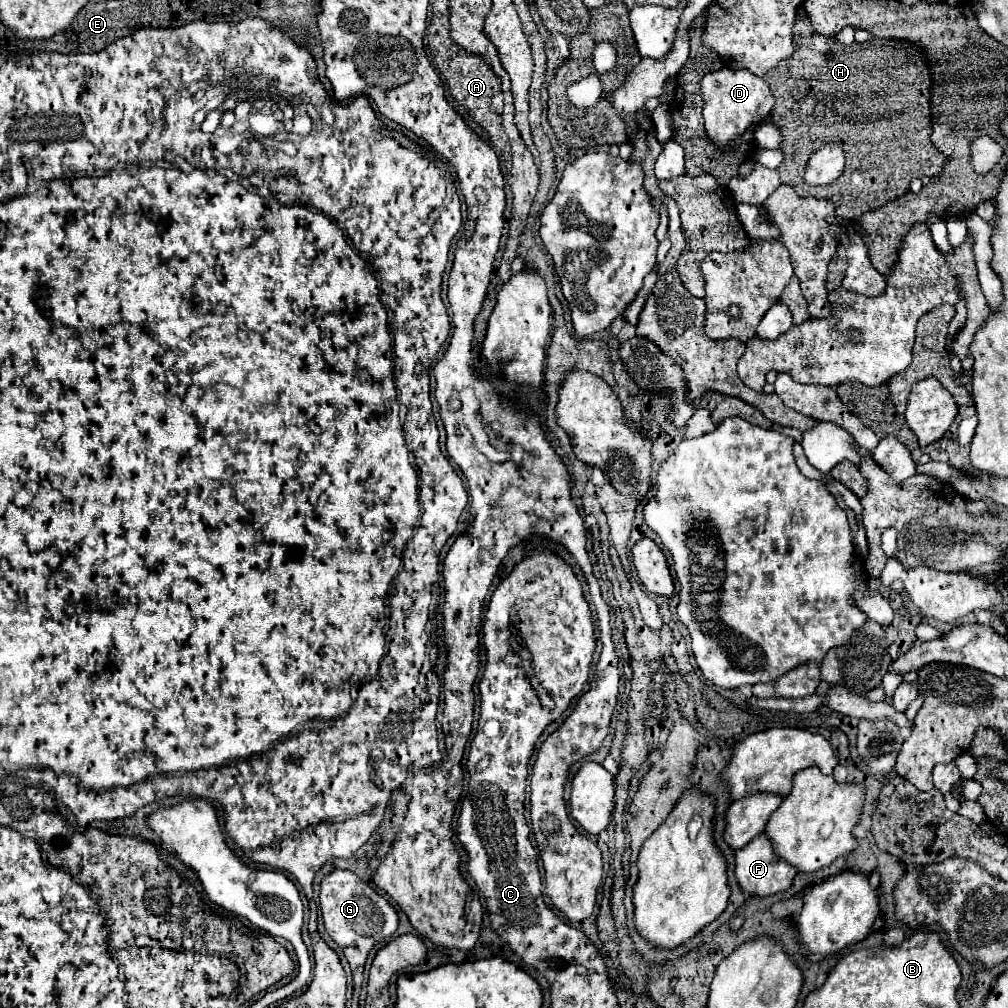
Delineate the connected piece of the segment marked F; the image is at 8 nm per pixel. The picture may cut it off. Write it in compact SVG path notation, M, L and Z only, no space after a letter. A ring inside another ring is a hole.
M765 833L757 835L745 847L735 851L735 875L747 895L775 895L787 891L797 875L797 869L777 857L773 843Z

